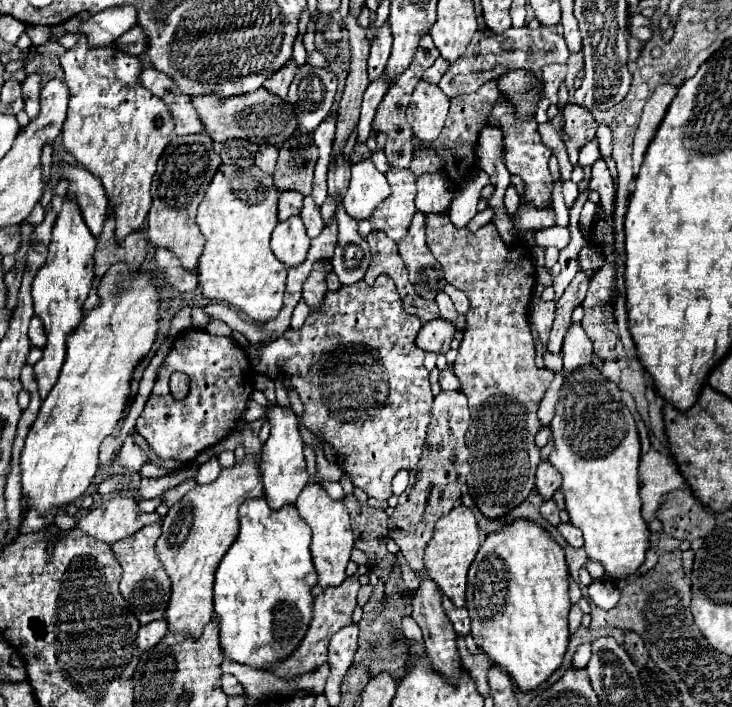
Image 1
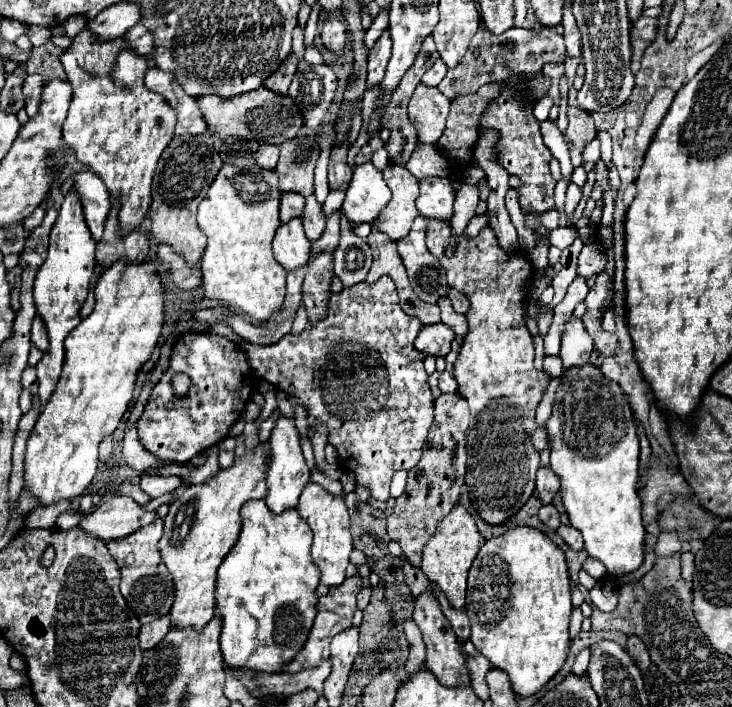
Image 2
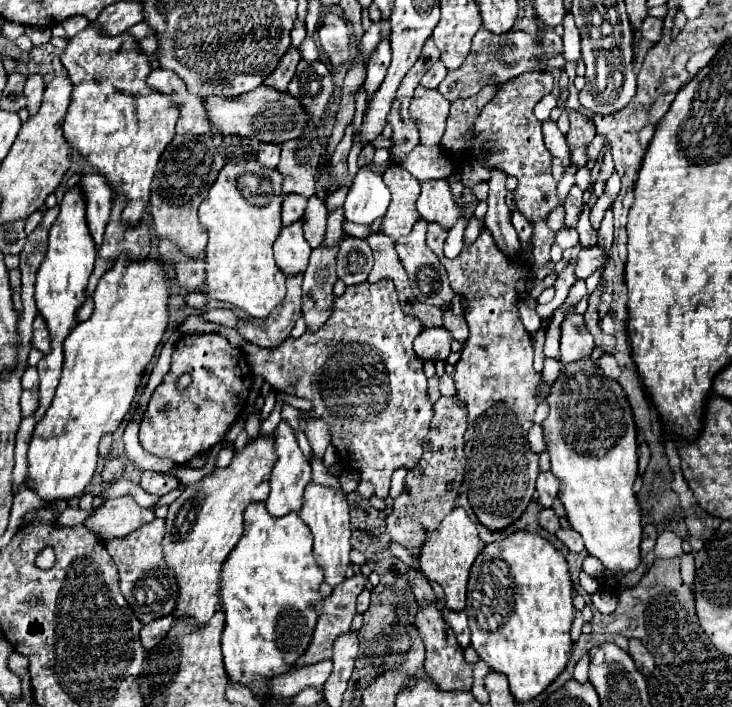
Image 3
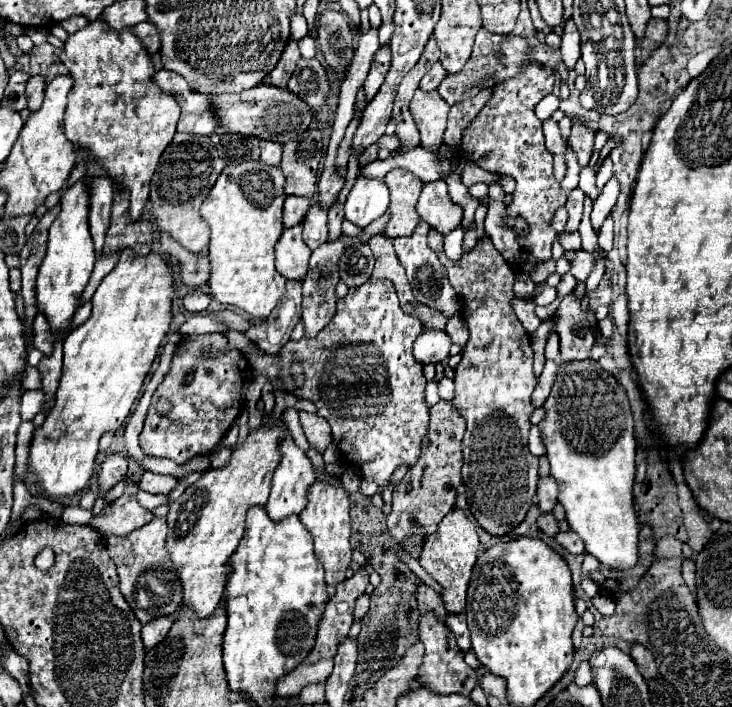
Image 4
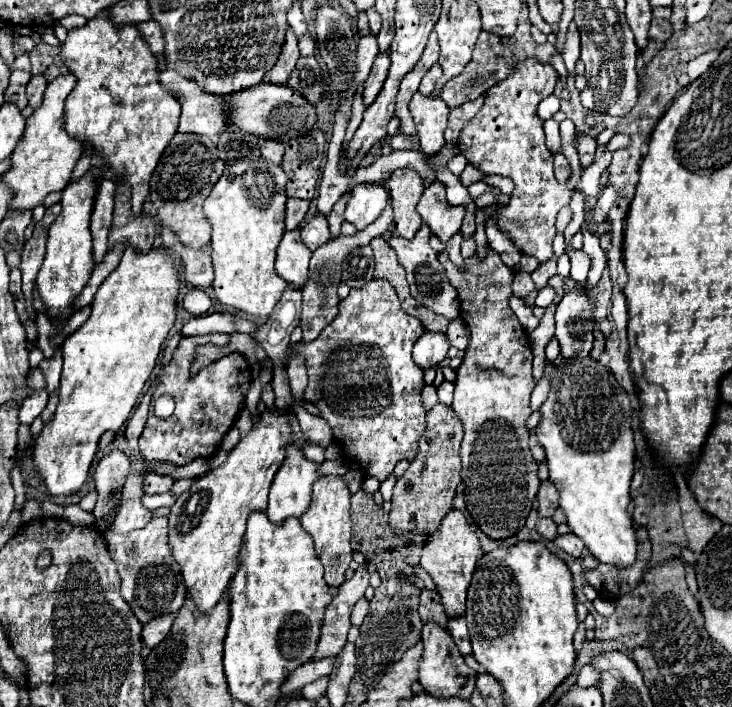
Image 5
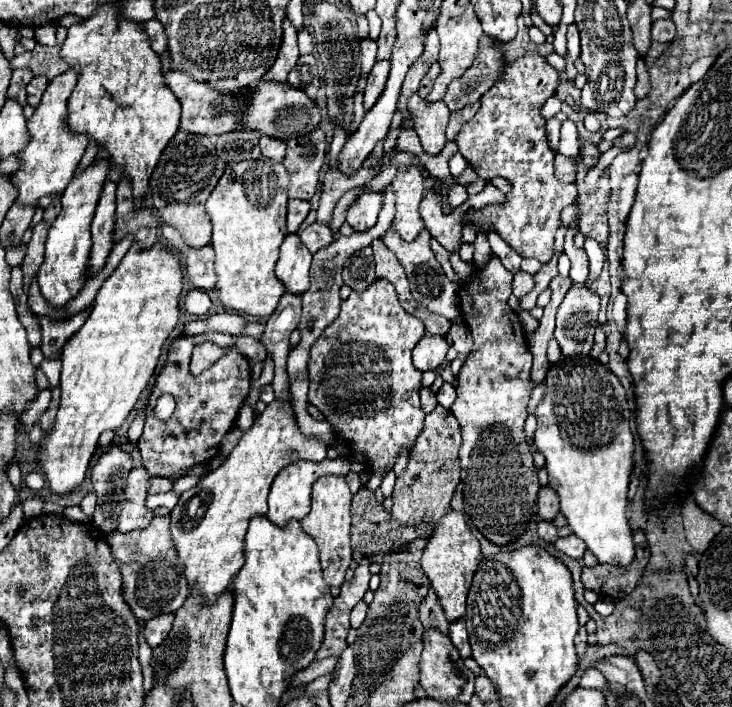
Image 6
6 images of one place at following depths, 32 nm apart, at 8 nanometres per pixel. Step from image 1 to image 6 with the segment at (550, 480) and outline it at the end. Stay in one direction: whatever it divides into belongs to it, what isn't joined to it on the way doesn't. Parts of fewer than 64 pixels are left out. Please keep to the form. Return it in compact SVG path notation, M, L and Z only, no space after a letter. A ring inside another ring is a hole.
M542 486L538 492L538 518L552 520L558 510L560 510L558 508L558 496L556 496L554 488Z

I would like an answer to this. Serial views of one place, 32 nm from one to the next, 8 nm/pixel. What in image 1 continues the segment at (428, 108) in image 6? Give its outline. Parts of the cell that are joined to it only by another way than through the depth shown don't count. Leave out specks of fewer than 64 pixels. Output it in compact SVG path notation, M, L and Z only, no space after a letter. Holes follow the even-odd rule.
M420 78L406 108L406 120L412 126L412 132L420 140L432 142L444 126L448 106L450 98L440 90L440 86Z

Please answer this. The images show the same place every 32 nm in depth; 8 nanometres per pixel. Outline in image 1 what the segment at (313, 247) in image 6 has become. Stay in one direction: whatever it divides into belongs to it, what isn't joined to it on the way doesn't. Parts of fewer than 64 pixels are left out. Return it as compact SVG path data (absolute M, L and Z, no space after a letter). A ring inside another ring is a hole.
M306 196L306 198L304 198L304 206L302 206L300 216L302 216L302 222L306 224L306 232L308 232L308 236L310 236L310 238L316 238L316 236L322 232L324 222L322 222L320 210L314 206L312 196Z

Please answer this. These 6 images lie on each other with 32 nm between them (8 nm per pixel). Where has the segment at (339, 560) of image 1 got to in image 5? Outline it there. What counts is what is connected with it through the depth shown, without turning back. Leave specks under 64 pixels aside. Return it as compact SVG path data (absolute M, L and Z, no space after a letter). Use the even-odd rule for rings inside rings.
M324 476L314 482L312 502L308 510L300 516L304 530L314 538L316 554L326 570L324 580L328 586L340 586L344 582L344 572L352 562L350 546L350 492L340 476Z

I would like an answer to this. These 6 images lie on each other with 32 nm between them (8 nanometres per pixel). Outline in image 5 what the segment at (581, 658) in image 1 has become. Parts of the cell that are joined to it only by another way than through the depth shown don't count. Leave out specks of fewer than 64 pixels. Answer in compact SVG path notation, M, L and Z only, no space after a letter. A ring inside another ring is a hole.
M584 664L582 670L578 672L578 686L598 686L598 680L600 680L600 674L598 670L594 670L590 664Z

